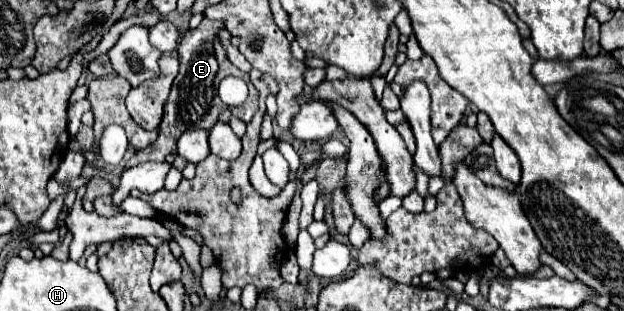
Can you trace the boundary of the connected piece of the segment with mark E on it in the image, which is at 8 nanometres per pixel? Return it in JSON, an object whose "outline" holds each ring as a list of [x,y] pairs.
{"outline":[[[203,18],[203,22],[195,30],[189,30],[183,36],[183,40],[179,44],[179,62],[181,62],[181,68],[179,68],[177,78],[173,80],[173,88],[171,88],[169,100],[165,104],[165,116],[163,116],[161,126],[159,126],[159,136],[157,136],[157,140],[153,144],[149,144],[149,148],[137,150],[131,156],[131,160],[127,162],[125,170],[129,170],[131,166],[141,164],[145,160],[163,162],[167,154],[173,154],[177,150],[175,138],[179,138],[187,128],[205,128],[205,130],[209,130],[217,122],[219,112],[227,110],[227,106],[221,102],[221,98],[217,94],[217,86],[219,86],[219,82],[225,76],[239,76],[239,78],[243,78],[249,84],[249,96],[245,100],[245,106],[241,108],[243,122],[249,122],[253,118],[253,114],[257,112],[257,100],[259,100],[257,90],[251,86],[249,76],[245,72],[237,70],[229,62],[229,58],[225,56],[225,50],[221,46],[221,42],[217,40],[217,30],[219,28],[223,28],[223,24],[213,22],[209,18]]]}

